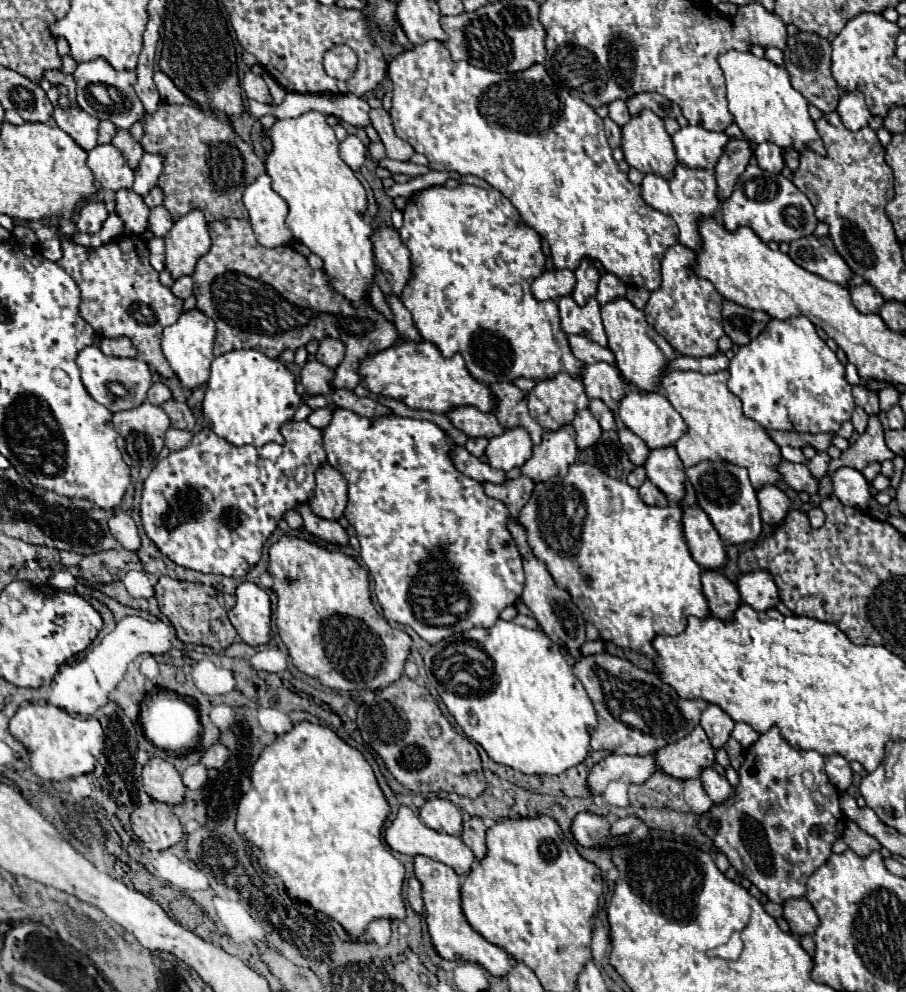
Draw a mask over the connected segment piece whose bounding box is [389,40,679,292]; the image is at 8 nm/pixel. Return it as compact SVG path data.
M431 40L431 42L415 46L413 50L405 50L403 54L399 54L389 64L389 76L393 80L391 120L393 120L395 134L401 140L409 142L415 148L415 152L425 154L427 160L429 160L431 170L437 170L437 172L447 170L447 172L479 176L479 178L487 180L493 188L497 188L503 196L507 196L511 200L511 204L517 208L517 212L521 214L521 220L527 226L531 226L535 232L539 232L541 238L545 238L549 242L553 262L555 262L557 270L561 270L561 268L575 270L583 258L589 258L589 260L599 260L607 272L621 278L627 286L647 288L649 292L653 292L661 286L661 276L659 276L661 260L663 260L667 248L677 244L677 240L679 240L679 228L677 228L675 220L671 220L671 216L661 214L661 212L649 208L647 204L643 204L641 188L631 184L627 174L623 174L617 168L617 162L613 160L613 152L611 152L611 146L609 146L605 130L603 130L603 120L597 116L597 112L589 104L583 104L583 100L577 100L577 98L569 96L567 92L565 92L565 98L561 100L555 86L553 86L553 80L549 78L549 74L545 72L545 68L541 64L533 64L531 68L527 68L523 72L517 72L517 74L497 74L497 72L491 72L491 70L475 68L469 62L453 62L451 56L449 56L449 50L445 48L445 44L441 44L437 40Z

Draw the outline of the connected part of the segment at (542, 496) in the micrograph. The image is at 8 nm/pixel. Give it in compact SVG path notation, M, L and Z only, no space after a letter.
M573 464L565 478L551 478L547 482L535 484L535 490L533 490L529 502L519 512L519 522L523 524L523 528L527 532L527 544L531 546L531 552L535 554L535 558L541 560L547 566L547 570L549 570L551 578L555 580L555 584L569 592L571 602L579 608L585 622L591 622L599 630L599 638L607 640L607 642L613 642L613 644L617 644L621 648L629 648L633 652L645 654L645 656L655 660L657 652L651 646L655 636L659 636L659 634L669 634L669 636L681 634L685 630L685 626L687 626L689 616L695 616L695 618L707 618L709 616L709 606L707 606L707 600L705 600L703 590L701 590L701 568L695 564L695 560L693 560L693 556L691 556L691 552L687 548L687 542L685 542L685 536L683 536L683 526L681 526L681 516L683 516L683 510L681 510L679 504L669 504L667 508L647 506L639 498L637 490L631 488L629 484L607 476L605 472L601 472L599 468L595 468L591 464Z

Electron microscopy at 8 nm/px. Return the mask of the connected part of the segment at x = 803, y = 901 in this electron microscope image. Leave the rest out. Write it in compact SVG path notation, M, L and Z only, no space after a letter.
M791 898L783 904L783 918L789 922L791 934L805 936L813 934L819 926L819 918L815 908L807 898Z

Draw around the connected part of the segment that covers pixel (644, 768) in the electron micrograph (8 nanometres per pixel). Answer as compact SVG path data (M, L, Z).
M609 754L587 776L587 788L591 794L603 794L605 786L613 780L625 784L641 784L657 770L653 756L621 756Z

